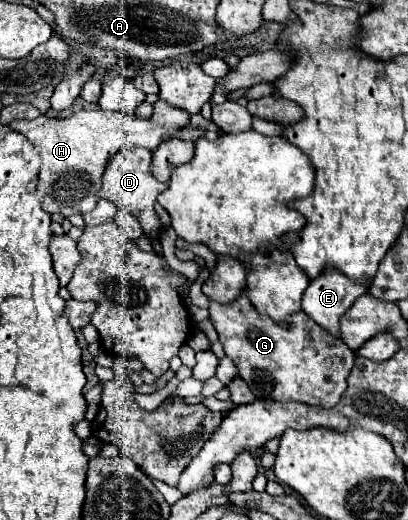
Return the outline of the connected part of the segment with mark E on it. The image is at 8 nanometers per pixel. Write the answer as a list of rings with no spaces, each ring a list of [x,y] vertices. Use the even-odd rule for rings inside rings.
[[[325,268],[303,292],[301,308],[329,334],[339,336],[339,318],[353,302],[367,292],[367,286],[341,274],[337,268]]]

